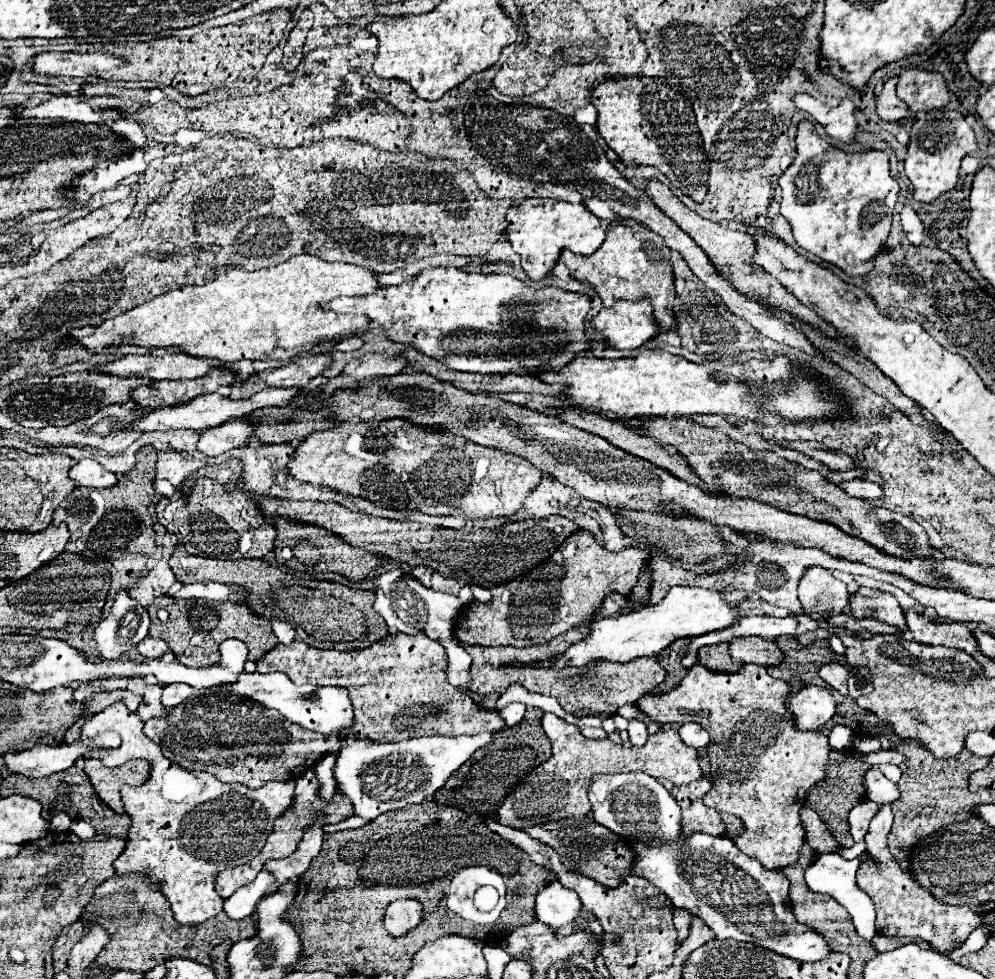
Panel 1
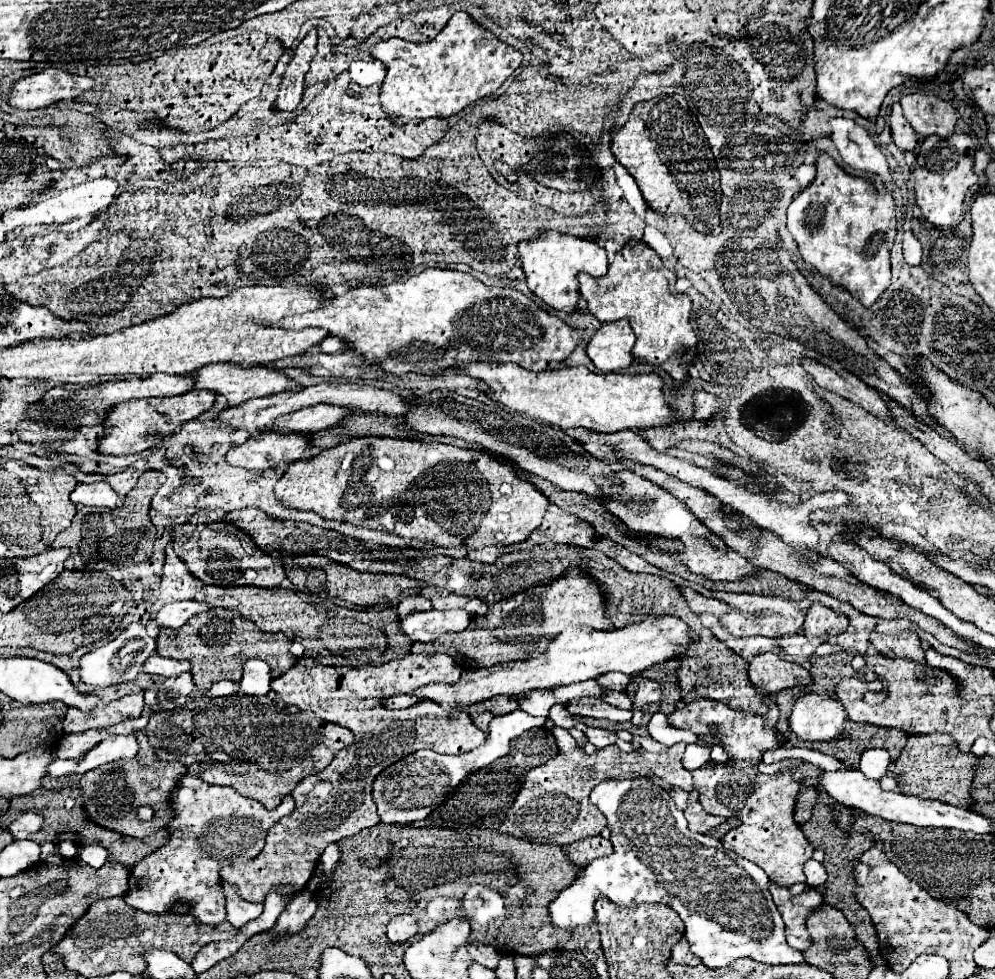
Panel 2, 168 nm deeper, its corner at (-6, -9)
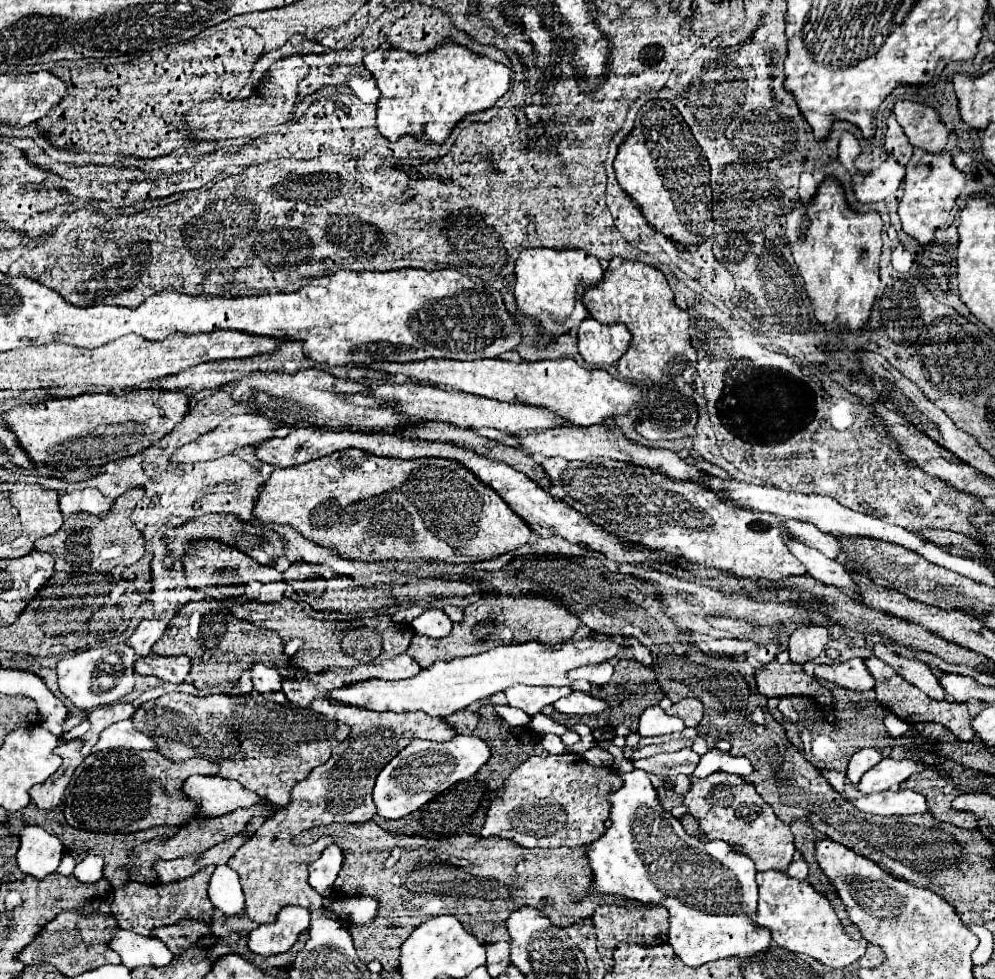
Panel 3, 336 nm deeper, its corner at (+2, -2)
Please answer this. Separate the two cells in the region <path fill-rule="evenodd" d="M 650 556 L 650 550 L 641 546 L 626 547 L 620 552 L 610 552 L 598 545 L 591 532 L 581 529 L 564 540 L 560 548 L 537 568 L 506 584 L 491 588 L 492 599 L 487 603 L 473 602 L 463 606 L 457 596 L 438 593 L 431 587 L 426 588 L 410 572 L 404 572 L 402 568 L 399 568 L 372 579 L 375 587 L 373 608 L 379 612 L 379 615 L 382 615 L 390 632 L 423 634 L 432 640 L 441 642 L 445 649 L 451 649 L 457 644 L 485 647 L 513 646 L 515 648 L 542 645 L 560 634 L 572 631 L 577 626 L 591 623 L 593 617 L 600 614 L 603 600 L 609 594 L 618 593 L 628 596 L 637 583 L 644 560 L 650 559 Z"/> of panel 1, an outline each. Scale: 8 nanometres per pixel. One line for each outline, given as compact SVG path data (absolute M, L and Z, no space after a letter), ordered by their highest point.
M578 530L537 568L491 588L490 601L464 606L454 625L453 637L463 646L542 645L577 626L591 623L609 594L628 596L637 583L644 560L650 556L650 550L641 546L610 552L598 545L591 532Z
M402 568L374 577L372 582L375 587L373 608L379 612L379 615L382 615L390 632L423 634L441 642L445 649L451 649L458 644L457 639L453 637L453 629L464 606L457 596L438 593L431 587L424 587L410 572L404 572Z

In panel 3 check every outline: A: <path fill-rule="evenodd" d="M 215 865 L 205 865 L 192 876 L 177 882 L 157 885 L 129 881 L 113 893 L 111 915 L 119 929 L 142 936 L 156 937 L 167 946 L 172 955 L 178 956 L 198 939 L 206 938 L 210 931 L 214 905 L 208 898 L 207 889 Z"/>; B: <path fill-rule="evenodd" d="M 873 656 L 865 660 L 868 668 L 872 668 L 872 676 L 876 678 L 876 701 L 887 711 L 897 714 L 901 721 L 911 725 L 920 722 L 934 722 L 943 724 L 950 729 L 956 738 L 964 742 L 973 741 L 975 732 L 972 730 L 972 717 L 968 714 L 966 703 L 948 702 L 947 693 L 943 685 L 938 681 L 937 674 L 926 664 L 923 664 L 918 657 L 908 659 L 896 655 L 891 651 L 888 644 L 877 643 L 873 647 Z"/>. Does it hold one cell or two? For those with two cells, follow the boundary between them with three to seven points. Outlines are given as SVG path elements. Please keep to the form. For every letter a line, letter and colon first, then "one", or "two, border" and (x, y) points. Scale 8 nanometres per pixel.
A: two, border (210, 925), (199, 920), (181, 920), (175, 924), (159, 926), (152, 932), (154, 936)
B: two, border (877, 659), (887, 663), (901, 677), (916, 685), (930, 697), (937, 700), (945, 700)

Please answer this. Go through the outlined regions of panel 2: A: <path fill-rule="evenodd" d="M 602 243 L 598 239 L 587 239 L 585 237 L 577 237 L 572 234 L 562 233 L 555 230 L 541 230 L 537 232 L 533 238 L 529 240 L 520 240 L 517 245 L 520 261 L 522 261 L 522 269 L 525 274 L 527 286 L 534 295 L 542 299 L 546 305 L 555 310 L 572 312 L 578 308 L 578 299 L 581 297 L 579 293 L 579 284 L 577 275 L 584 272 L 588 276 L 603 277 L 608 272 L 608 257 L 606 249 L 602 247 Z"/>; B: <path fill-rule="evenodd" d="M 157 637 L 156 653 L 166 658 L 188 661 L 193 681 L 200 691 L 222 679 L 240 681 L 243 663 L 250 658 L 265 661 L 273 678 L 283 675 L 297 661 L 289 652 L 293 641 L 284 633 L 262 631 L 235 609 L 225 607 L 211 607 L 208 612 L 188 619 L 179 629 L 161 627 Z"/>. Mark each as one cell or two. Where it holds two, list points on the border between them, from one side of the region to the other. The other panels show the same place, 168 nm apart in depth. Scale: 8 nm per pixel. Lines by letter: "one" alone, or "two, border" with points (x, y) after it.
A: one
B: one

